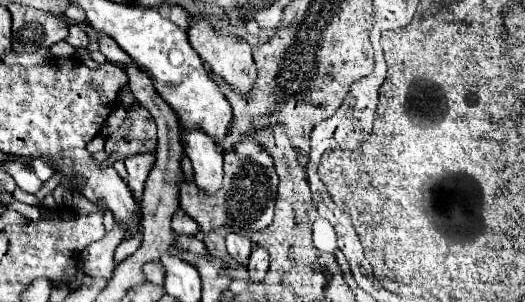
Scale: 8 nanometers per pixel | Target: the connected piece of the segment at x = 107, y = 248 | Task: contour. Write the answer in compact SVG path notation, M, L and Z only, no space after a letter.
M112 229L110 233L106 233L104 239L88 245L88 249L84 249L84 253L80 255L78 267L92 277L100 277L100 279L112 279L114 273L114 249L118 247L118 243L124 239L124 233L120 233L120 229Z

